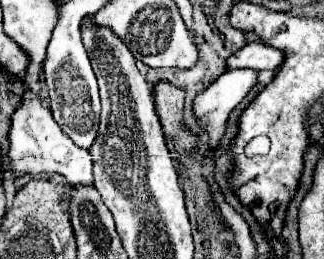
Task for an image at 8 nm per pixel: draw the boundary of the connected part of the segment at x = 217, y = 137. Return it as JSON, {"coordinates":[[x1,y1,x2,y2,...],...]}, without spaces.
{"coordinates":[[228,70,210,88,194,98,194,114,204,124,210,144,218,144,226,130,230,112,256,86,256,70]]}

